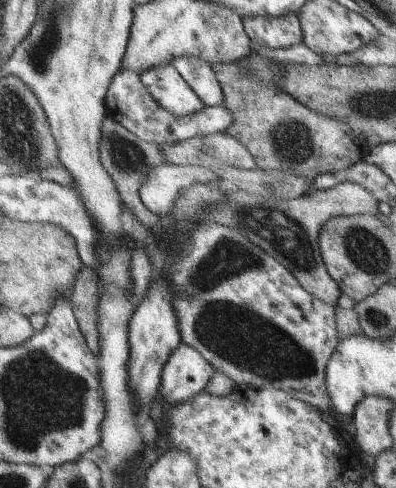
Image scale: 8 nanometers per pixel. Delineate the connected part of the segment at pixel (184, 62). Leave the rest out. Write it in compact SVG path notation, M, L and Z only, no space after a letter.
M177 57L171 59L171 66L192 86L192 89L200 95L201 101L209 107L224 104L223 93L220 84L217 82L213 67L207 61L199 57Z

